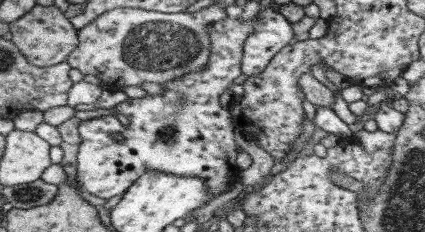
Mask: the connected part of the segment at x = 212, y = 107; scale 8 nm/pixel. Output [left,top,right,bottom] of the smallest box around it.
[74,17,256,204]

